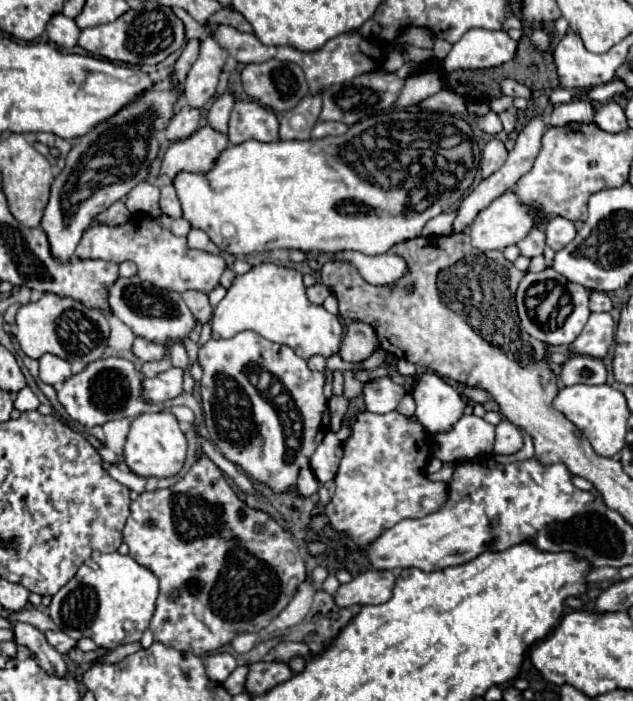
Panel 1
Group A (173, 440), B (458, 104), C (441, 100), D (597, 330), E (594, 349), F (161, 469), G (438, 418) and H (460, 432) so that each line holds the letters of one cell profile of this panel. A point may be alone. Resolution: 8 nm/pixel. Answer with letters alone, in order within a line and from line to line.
A F
B C
D E
G
H

